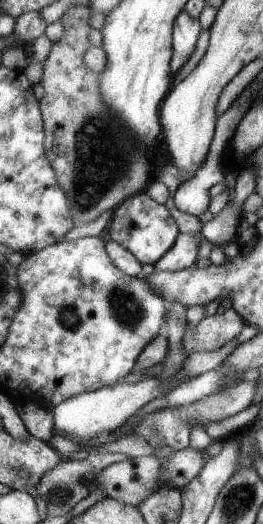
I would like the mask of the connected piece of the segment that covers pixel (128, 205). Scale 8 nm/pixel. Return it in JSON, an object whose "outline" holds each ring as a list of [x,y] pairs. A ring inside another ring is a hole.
{"outline":[[[139,192],[120,203],[111,219],[111,225],[103,234],[106,240],[113,240],[123,244],[131,250],[139,263],[154,264],[161,259],[174,246],[180,234],[177,223],[171,216],[169,209],[159,202],[151,199],[145,192]]]}

